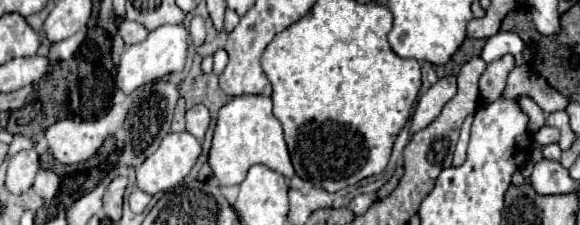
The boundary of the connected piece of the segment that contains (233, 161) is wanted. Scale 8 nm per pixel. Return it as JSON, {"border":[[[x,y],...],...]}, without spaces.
{"border":[[[237,96],[229,100],[217,116],[217,126],[213,134],[213,146],[209,152],[209,166],[219,182],[219,186],[241,184],[251,166],[263,164],[285,178],[293,178],[295,170],[283,140],[283,128],[271,112],[271,98],[267,96]]]}

